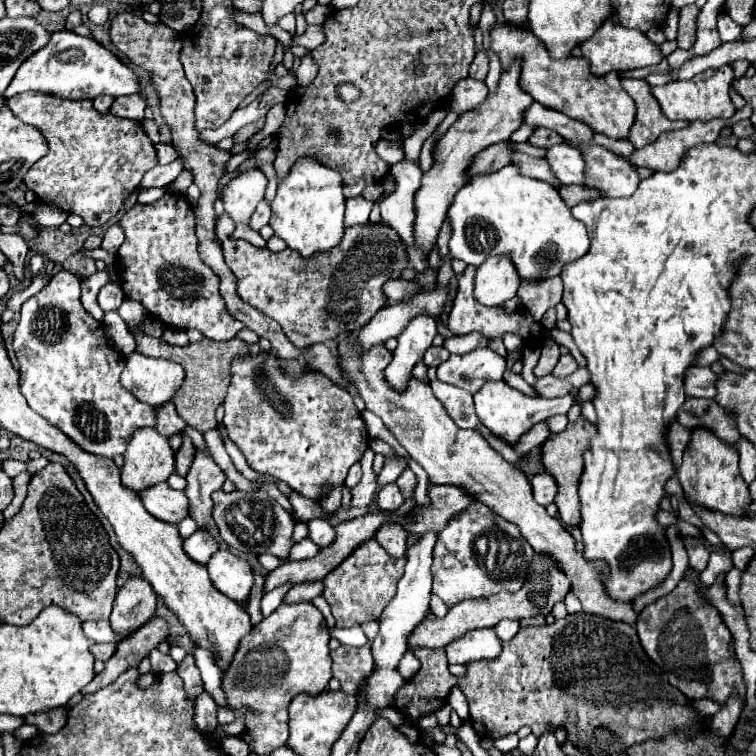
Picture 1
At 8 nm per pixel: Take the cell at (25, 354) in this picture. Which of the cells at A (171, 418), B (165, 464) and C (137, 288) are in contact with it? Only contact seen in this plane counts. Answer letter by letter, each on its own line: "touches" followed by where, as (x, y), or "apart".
A: touches (157, 418)
B: touches (133, 436)
C: apart

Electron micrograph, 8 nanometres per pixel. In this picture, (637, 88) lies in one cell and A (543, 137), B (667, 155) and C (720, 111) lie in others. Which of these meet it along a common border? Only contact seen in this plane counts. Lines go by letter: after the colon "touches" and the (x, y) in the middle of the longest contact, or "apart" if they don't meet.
A: apart
B: touches (660, 134)
C: touches (662, 109)

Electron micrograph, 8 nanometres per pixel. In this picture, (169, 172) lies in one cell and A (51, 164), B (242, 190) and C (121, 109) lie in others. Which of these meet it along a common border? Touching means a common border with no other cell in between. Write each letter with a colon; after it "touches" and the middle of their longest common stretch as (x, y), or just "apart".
A: touches (143, 175)
B: apart
C: apart

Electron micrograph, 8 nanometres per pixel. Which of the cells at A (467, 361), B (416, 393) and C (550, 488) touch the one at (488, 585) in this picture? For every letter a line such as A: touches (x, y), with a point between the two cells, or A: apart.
A: apart
B: touches (508, 521)
C: apart

